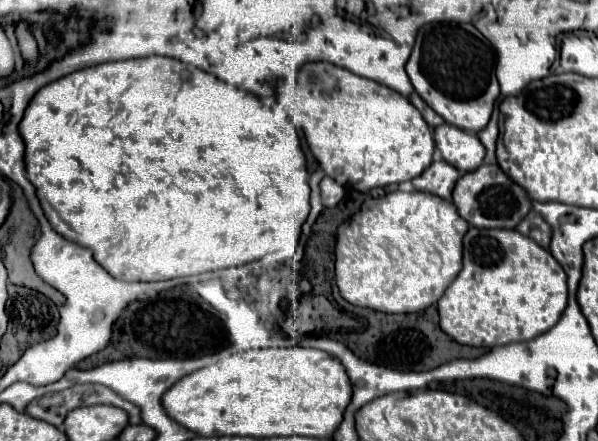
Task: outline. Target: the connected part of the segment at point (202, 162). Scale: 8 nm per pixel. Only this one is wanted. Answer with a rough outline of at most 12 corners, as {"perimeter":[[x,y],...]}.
{"perimeter":[[166,56],[38,90],[52,228],[118,280],[298,244],[300,136]]}

